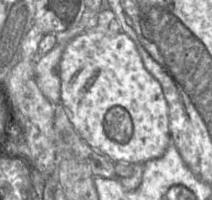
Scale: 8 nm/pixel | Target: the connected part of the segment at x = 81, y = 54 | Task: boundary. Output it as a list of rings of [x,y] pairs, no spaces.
[[[98,29],[74,37],[58,66],[60,102],[78,134],[114,163],[145,163],[161,157],[169,144],[168,104],[162,86],[144,67],[133,40],[124,32],[107,35]]]

